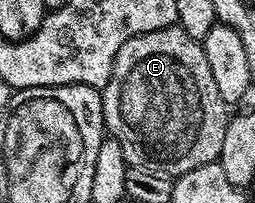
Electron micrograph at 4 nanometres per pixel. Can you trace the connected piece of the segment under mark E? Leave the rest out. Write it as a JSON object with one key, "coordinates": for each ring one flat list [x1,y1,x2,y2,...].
{"coordinates":[[176,25,126,39,126,43,118,47,112,74,104,84,102,96,105,130,116,140,118,147,122,147,122,155,131,168,165,173,175,179,186,171,194,171,194,167,219,162,230,120,229,106,222,95,218,95,203,44,190,39,190,35]]}

